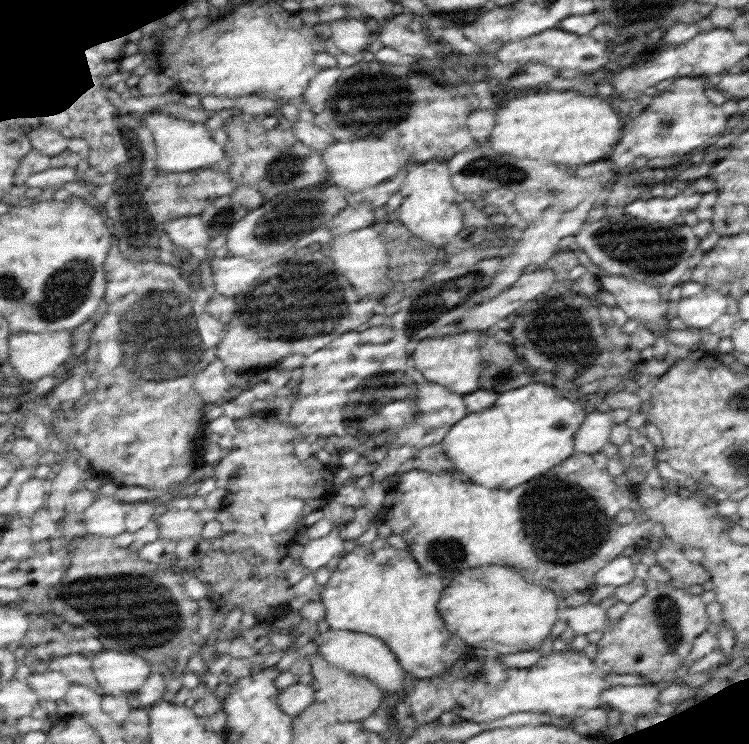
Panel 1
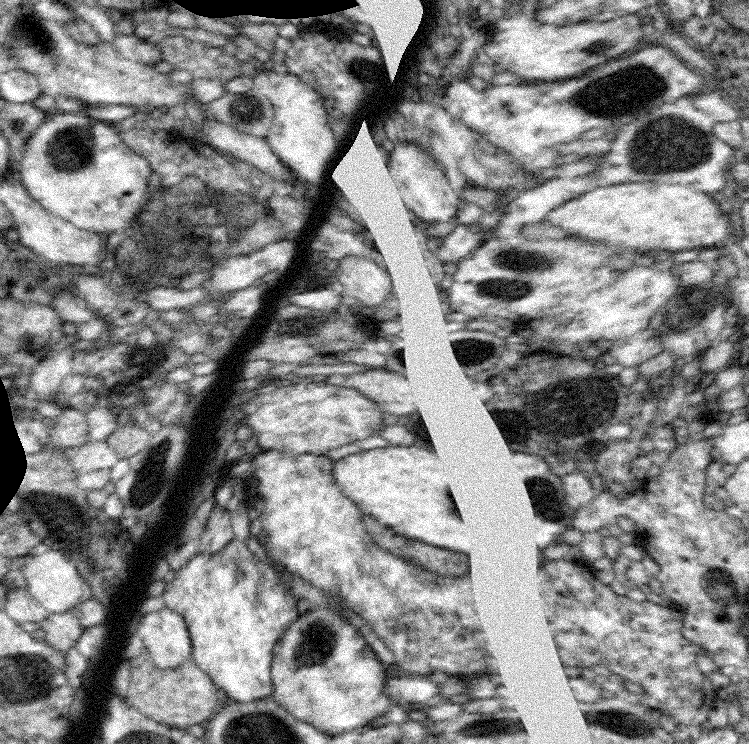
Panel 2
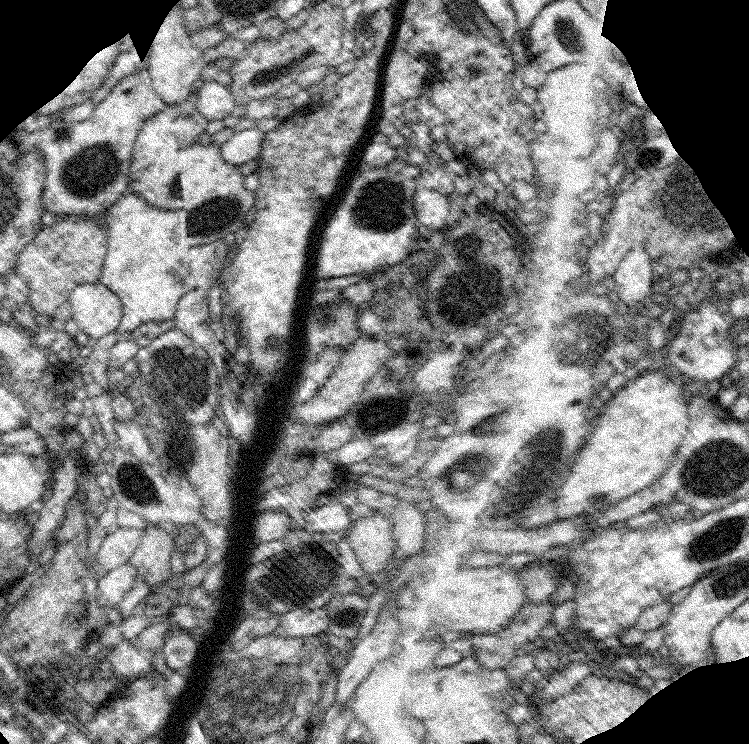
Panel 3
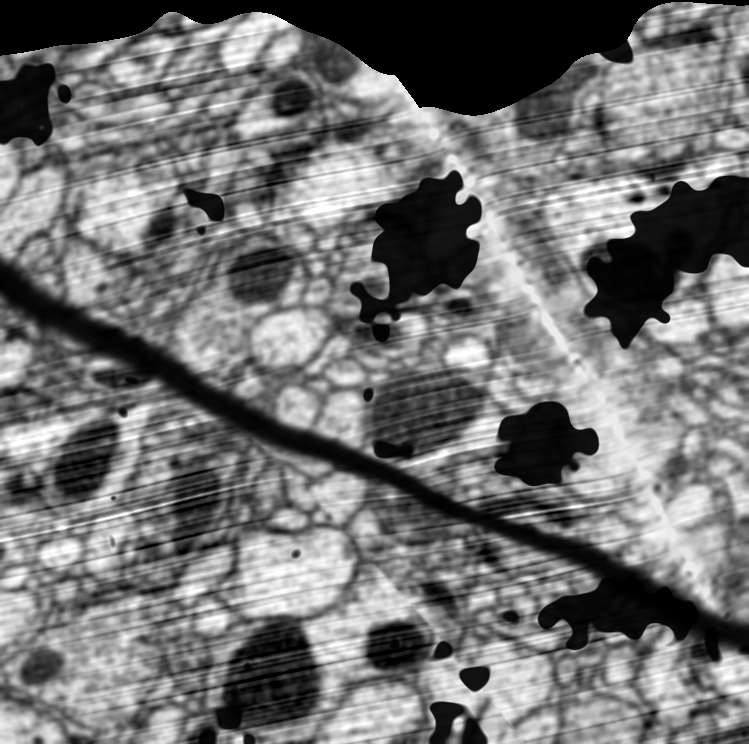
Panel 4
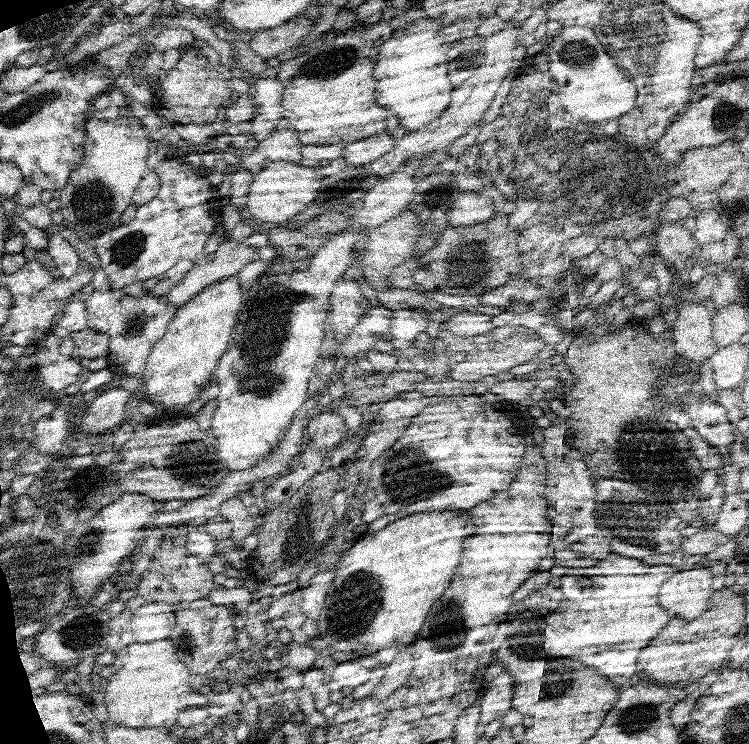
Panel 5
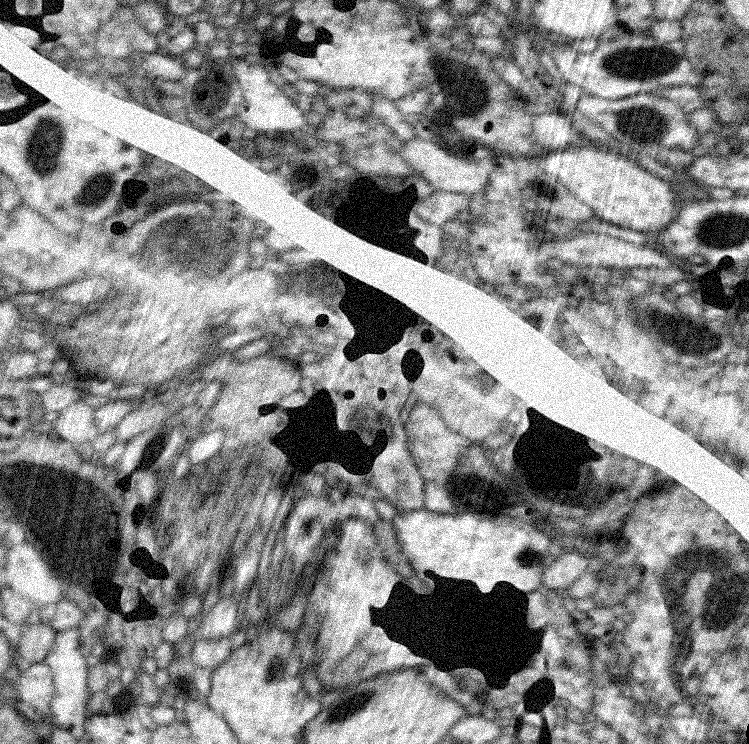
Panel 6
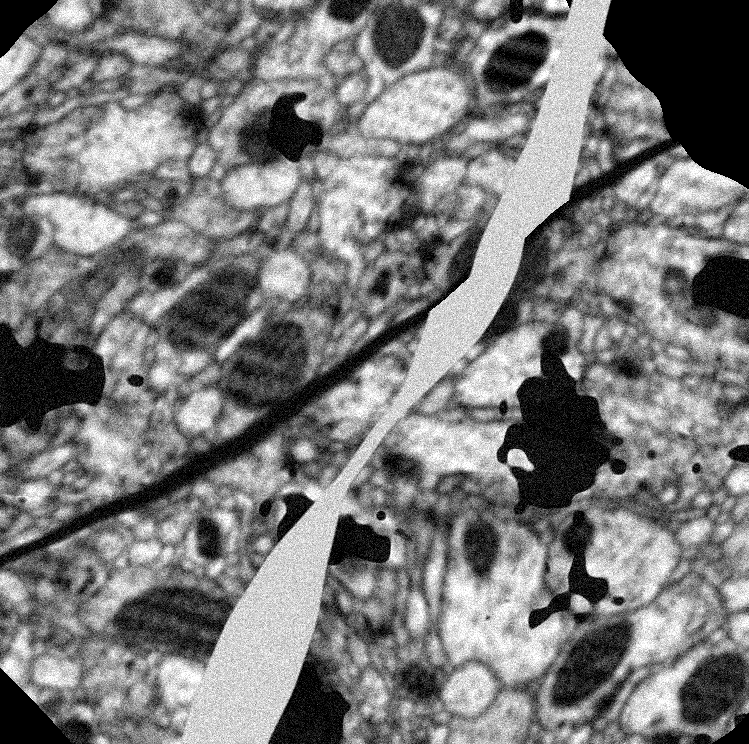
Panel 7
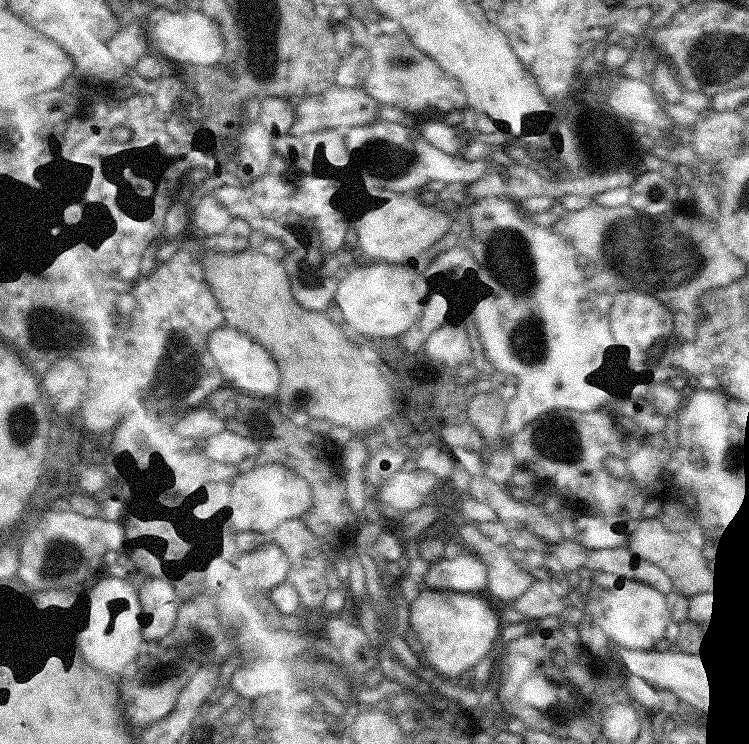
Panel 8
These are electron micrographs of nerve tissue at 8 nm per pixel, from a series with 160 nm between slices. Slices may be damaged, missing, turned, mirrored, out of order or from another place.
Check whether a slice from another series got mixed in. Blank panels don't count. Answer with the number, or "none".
8

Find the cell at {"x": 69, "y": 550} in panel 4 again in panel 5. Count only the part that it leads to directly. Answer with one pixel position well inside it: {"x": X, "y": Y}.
{"x": 151, "y": 623}

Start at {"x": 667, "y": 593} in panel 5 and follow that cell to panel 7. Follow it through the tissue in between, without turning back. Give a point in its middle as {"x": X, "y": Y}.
{"x": 473, "y": 692}

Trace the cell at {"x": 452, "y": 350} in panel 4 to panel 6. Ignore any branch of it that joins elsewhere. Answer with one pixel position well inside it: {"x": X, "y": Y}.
{"x": 295, "y": 256}

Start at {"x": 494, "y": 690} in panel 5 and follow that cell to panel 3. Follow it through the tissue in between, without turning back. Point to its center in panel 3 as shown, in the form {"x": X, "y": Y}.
{"x": 242, "y": 147}

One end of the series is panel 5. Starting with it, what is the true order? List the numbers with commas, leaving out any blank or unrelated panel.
5, 3, 2, 7, 6, 1, 4

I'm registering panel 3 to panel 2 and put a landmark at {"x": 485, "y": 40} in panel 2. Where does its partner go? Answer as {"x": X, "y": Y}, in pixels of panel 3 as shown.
{"x": 662, "y": 647}

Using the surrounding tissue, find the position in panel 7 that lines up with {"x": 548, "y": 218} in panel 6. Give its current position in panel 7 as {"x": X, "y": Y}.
{"x": 400, "y": 175}

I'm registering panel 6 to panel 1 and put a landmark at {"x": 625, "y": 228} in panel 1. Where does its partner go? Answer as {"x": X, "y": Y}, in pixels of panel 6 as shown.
{"x": 660, "y": 308}

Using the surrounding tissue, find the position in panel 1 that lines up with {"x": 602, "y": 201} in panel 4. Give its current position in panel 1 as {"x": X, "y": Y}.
{"x": 62, "y": 217}

